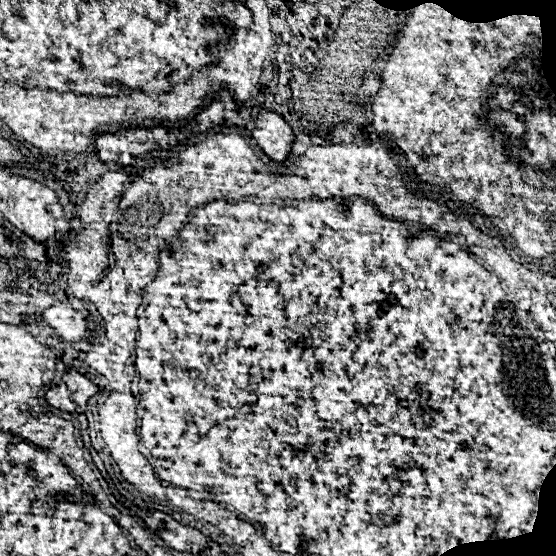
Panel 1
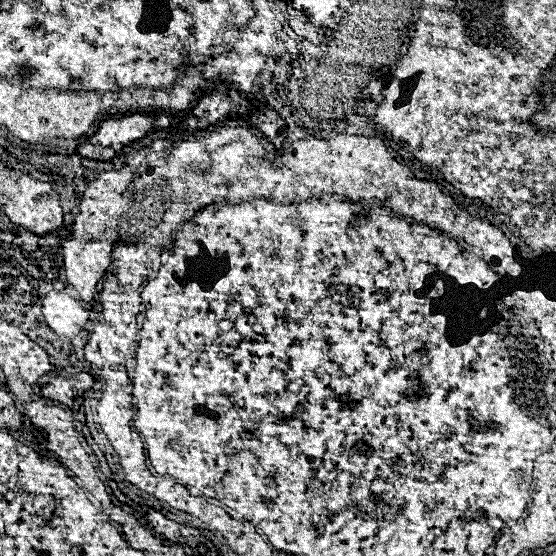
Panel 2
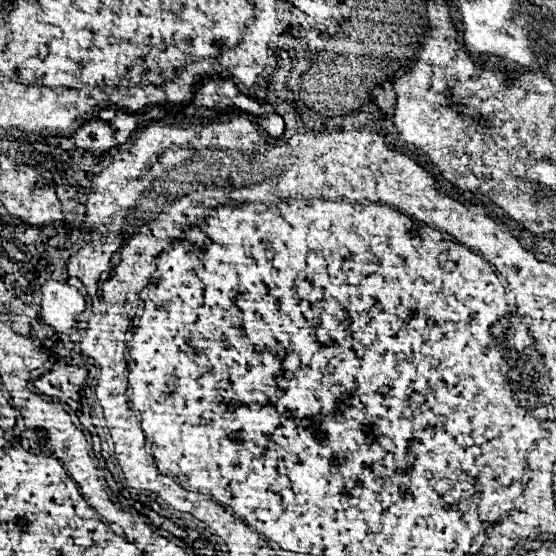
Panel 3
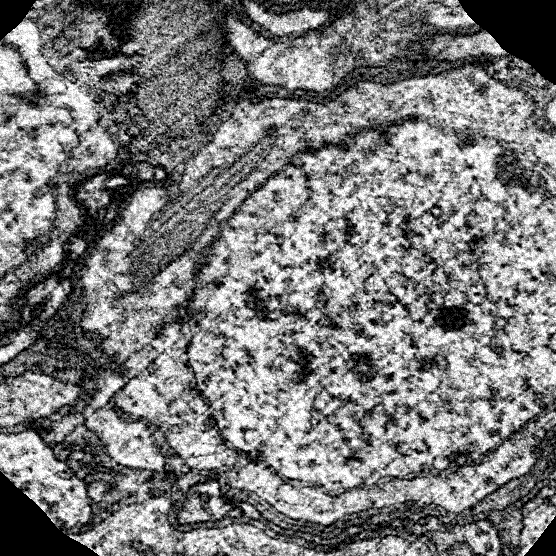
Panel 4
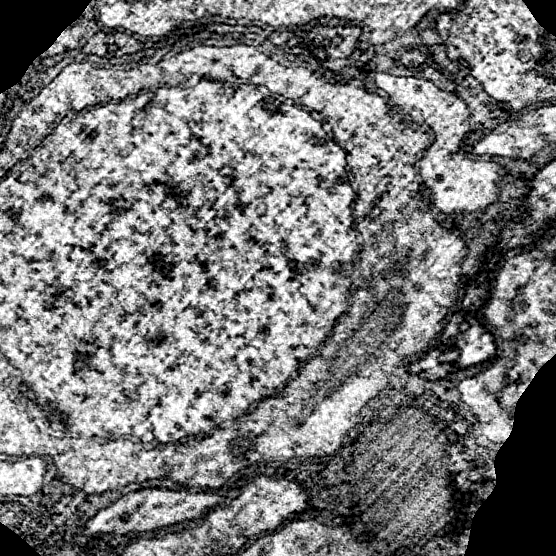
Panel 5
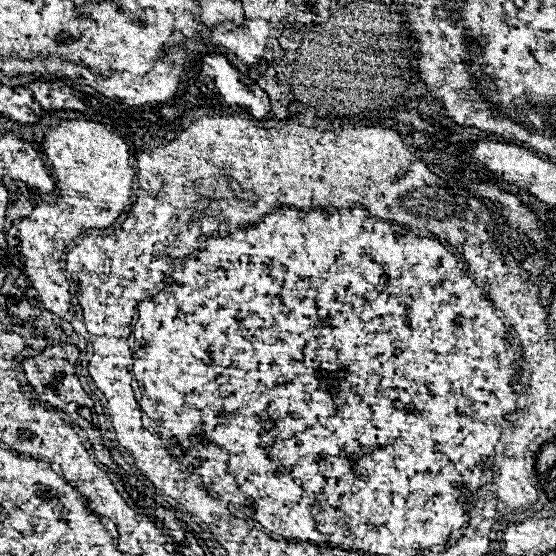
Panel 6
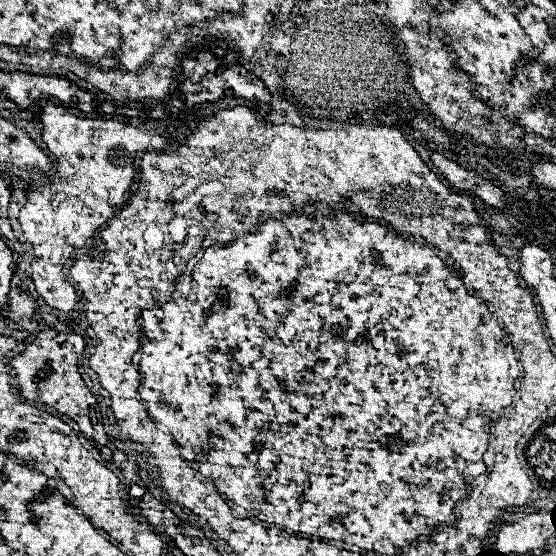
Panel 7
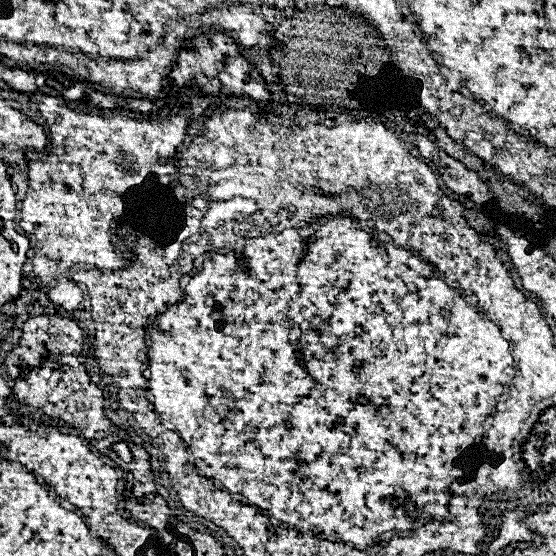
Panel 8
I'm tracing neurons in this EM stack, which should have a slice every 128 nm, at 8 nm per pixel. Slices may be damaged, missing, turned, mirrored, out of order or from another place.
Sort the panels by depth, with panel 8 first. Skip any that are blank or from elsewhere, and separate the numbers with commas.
8, 7, 6, 5, 4, 3, 2, 1

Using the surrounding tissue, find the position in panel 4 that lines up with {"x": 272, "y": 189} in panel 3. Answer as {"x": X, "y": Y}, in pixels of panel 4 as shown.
{"x": 210, "y": 221}

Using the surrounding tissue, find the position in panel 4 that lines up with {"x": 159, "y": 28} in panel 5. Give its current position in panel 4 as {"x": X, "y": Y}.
{"x": 369, "y": 540}

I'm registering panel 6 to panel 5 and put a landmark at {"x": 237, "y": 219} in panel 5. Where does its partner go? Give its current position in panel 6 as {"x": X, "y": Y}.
{"x": 256, "y": 346}

